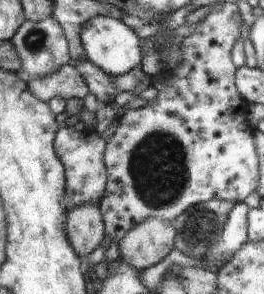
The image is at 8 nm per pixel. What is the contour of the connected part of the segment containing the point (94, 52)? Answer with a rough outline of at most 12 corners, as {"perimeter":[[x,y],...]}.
{"perimeter":[[91,18],[85,58],[106,74],[142,65],[140,39],[120,19]]}

